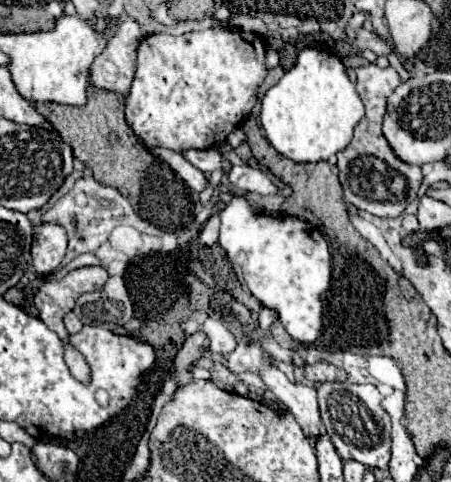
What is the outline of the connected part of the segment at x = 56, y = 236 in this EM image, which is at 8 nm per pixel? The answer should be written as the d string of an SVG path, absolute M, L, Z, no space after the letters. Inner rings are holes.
M42 223L34 227L32 263L38 277L54 273L66 255L66 231L60 225Z

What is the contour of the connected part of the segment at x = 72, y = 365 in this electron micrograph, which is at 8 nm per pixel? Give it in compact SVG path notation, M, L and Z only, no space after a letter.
M64 343L64 349L66 349L66 353L64 353L66 365L68 365L72 377L76 381L82 381L84 385L88 385L90 383L90 365L86 365L86 359L70 343Z

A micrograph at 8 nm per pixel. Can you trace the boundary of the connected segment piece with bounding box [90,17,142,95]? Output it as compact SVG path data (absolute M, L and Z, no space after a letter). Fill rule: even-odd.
M126 17L118 31L108 41L102 55L96 57L90 69L90 83L108 91L118 91L128 95L134 69L136 69L136 49L142 41L138 23Z

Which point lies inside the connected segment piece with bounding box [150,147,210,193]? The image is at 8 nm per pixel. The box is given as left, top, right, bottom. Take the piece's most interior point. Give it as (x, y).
(195, 179)

